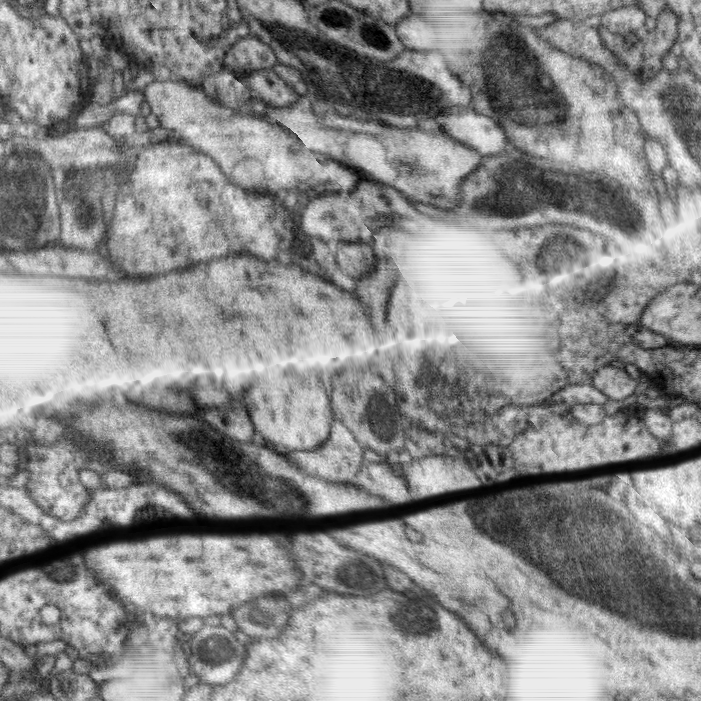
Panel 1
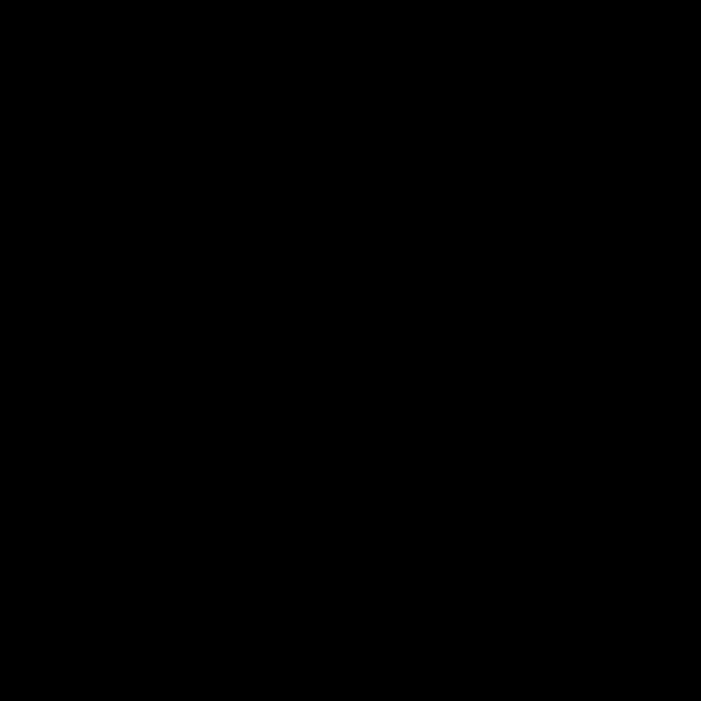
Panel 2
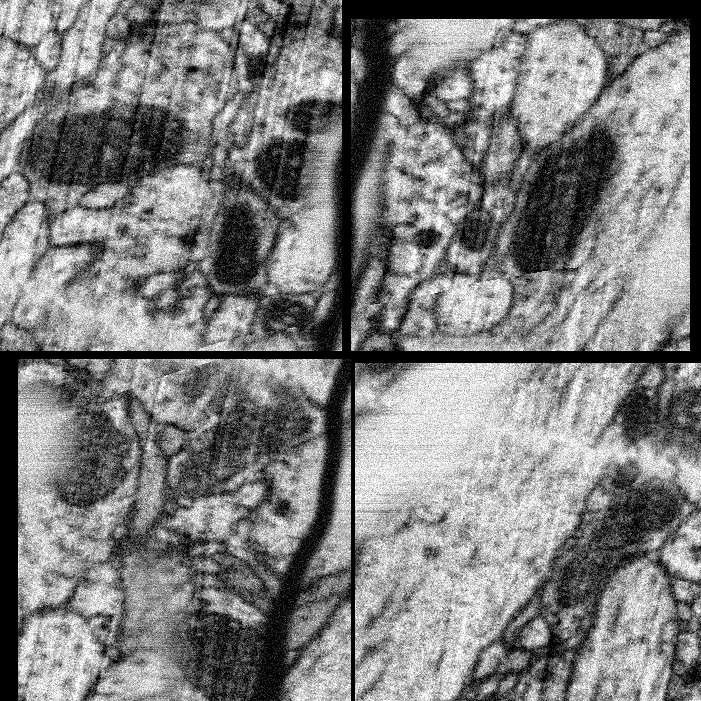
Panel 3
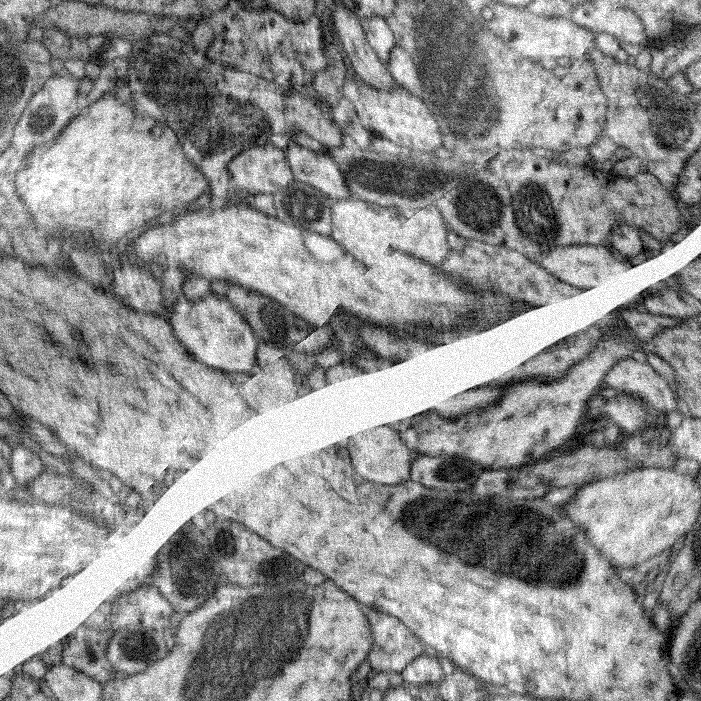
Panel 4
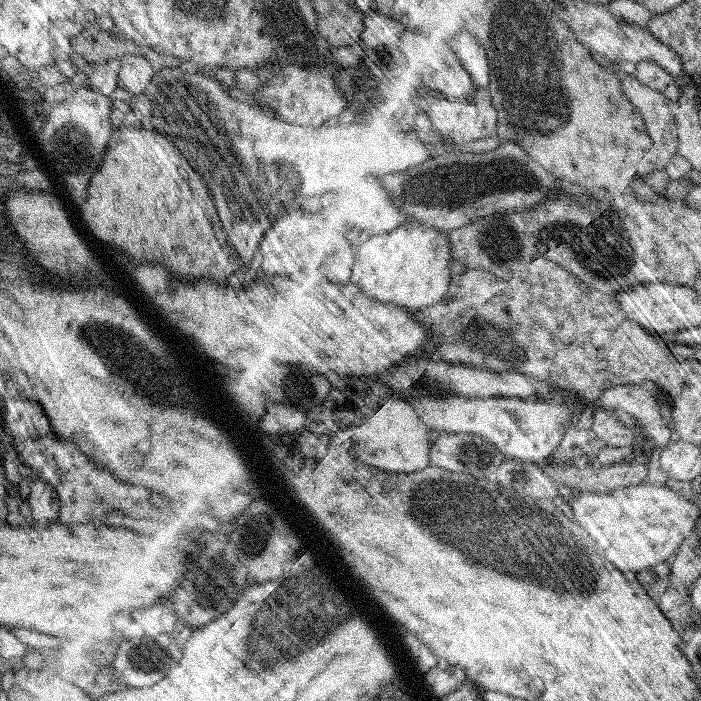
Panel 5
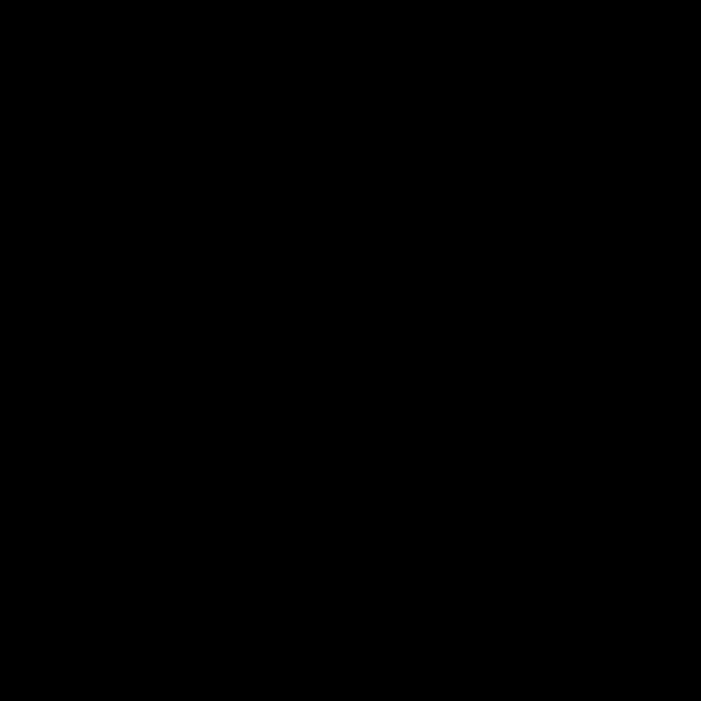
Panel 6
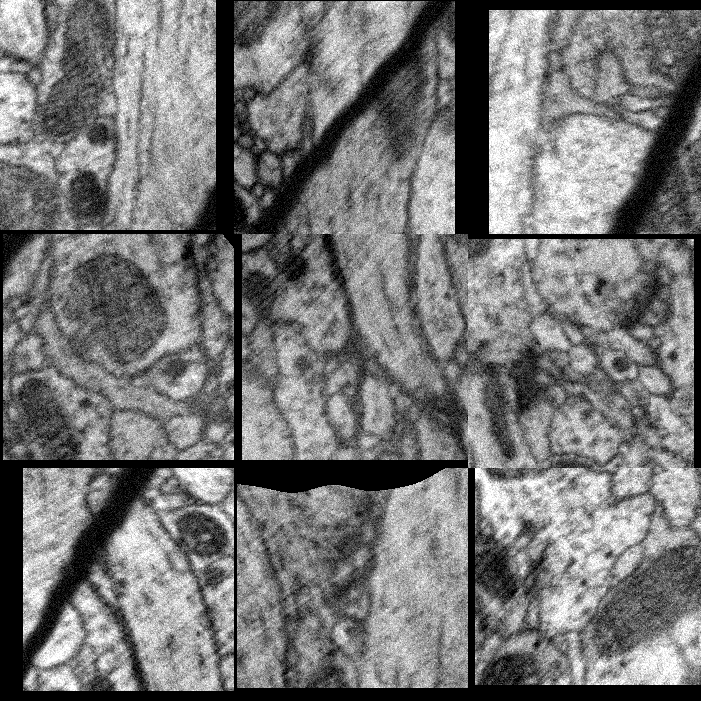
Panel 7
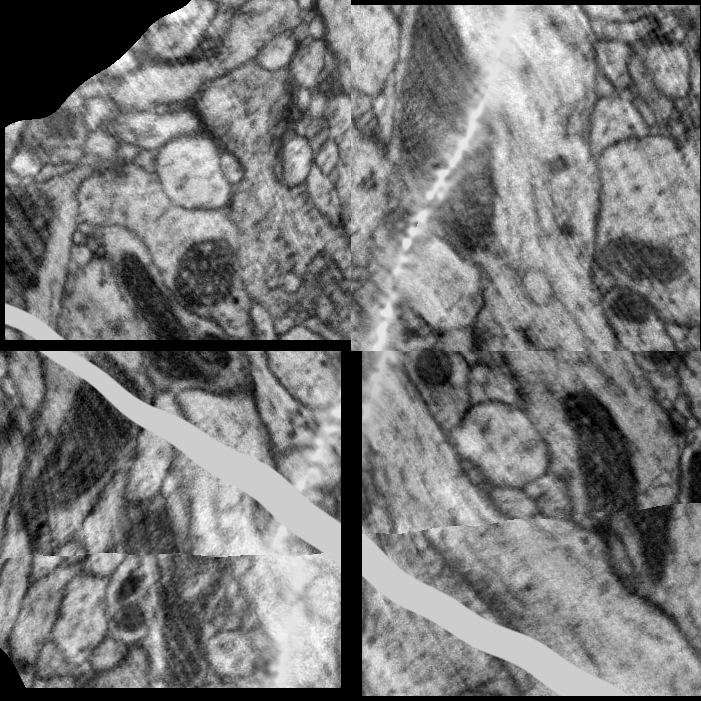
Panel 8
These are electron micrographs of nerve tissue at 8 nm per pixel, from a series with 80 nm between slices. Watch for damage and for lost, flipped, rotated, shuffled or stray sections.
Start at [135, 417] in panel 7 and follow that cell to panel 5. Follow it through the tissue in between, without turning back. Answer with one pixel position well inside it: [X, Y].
[341, 23]

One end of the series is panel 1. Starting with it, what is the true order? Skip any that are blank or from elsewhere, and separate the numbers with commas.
1, 8, 5, 4, 3, 7

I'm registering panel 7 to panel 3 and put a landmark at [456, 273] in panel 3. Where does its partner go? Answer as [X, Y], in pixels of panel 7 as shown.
[59, 668]

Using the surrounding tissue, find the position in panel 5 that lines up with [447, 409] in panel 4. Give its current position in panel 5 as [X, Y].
[461, 381]

